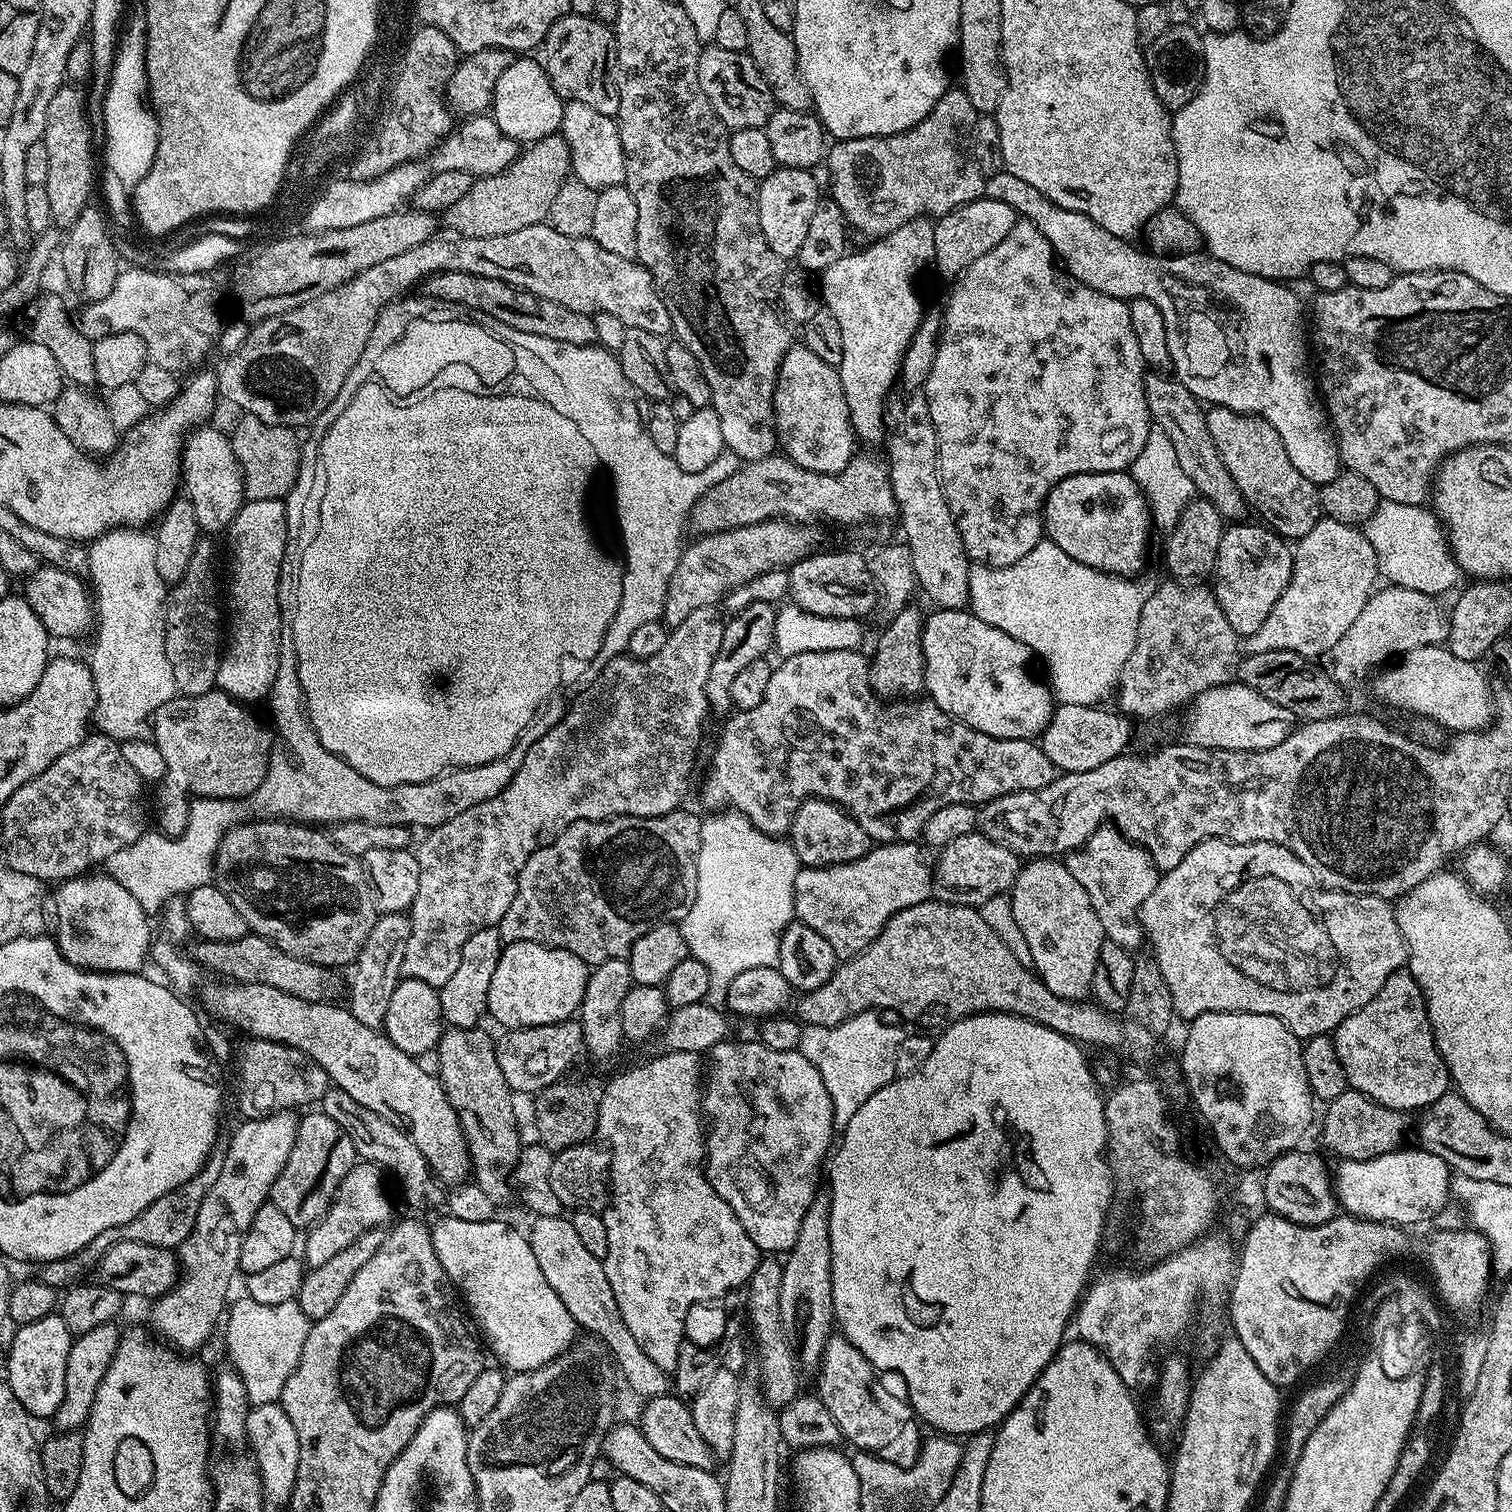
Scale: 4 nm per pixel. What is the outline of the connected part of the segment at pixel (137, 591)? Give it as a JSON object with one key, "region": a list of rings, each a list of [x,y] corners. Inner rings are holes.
{"region":[[[140,526],[112,528],[87,545],[86,576],[94,593],[96,623],[94,628],[96,645],[92,648],[92,660],[90,659],[96,691],[94,728],[97,733],[121,742],[149,739],[150,721],[158,706],[170,702],[172,697],[177,695],[174,673],[170,670],[170,661],[166,659],[164,641],[166,586],[158,574],[157,564],[154,563],[155,535],[151,531],[143,532],[143,530],[145,529]]]}

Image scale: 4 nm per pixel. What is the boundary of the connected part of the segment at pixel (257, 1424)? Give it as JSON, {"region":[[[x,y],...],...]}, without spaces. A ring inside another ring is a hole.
{"region":[[[279,1402],[249,1407],[246,1418],[248,1447],[260,1471],[260,1485],[264,1491],[264,1503],[269,1509],[283,1509],[290,1502],[298,1478],[298,1433],[290,1422],[286,1410]]]}

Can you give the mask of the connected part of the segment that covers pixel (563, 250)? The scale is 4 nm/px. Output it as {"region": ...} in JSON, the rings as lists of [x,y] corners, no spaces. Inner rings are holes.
{"region":[[[545,222],[535,224],[534,226],[526,226],[526,230],[518,230],[514,234],[498,234],[494,238],[470,238],[466,236],[463,238],[451,238],[452,240],[440,239],[433,238],[427,240],[426,242],[422,242],[422,246],[413,246],[412,249],[405,250],[403,254],[398,254],[395,258],[389,258],[386,262],[378,262],[378,266],[370,266],[370,270],[362,270],[357,276],[350,278],[342,286],[338,286],[334,290],[330,290],[310,302],[299,304],[294,310],[286,310],[277,316],[271,316],[265,320],[253,323],[249,327],[252,329],[249,330],[248,337],[229,354],[228,361],[220,368],[220,380],[218,376],[219,395],[221,392],[230,403],[237,404],[241,408],[239,410],[241,413],[253,416],[254,418],[262,418],[262,422],[266,422],[267,424],[291,428],[293,430],[307,429],[308,425],[314,422],[314,418],[318,418],[318,414],[322,414],[322,410],[326,410],[326,406],[330,406],[330,402],[334,402],[334,394],[338,394],[338,390],[342,390],[342,382],[346,382],[346,374],[350,374],[350,370],[354,370],[354,362],[358,362],[358,358],[362,358],[362,350],[366,350],[366,342],[370,338],[370,330],[374,330],[374,322],[378,319],[380,311],[386,305],[401,299],[410,290],[407,290],[407,288],[412,287],[414,284],[419,285],[427,276],[433,276],[439,272],[449,272],[450,270],[460,270],[466,274],[478,274],[482,278],[498,278],[502,282],[510,282],[522,290],[530,290],[530,294],[538,294],[538,298],[550,298],[550,302],[558,302],[558,306],[570,306],[570,310],[578,310],[579,312],[587,312],[589,314],[598,312],[614,314],[614,318],[619,318],[627,328],[650,330],[650,334],[661,338],[667,337],[672,332],[670,314],[666,310],[662,298],[656,292],[652,275],[644,269],[644,265],[636,260],[618,258],[618,254],[610,254],[610,250],[602,250],[602,246],[598,246],[598,242],[594,242],[587,236],[570,238],[566,234],[558,234],[558,230],[554,230]]]}

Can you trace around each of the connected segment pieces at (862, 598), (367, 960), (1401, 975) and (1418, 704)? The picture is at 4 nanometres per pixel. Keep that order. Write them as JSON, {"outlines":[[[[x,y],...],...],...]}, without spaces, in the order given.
{"outlines":[[[[813,551],[811,556],[800,560],[787,569],[788,596],[791,603],[815,616],[835,620],[860,620],[878,604],[876,584],[868,561],[856,552]]],[[[386,912],[377,915],[374,930],[370,930],[366,942],[362,942],[362,950],[350,965],[348,980],[346,976],[346,992],[348,988],[348,1011],[362,1022],[362,1026],[379,1029],[386,1018],[386,1010],[390,1006],[390,998],[402,979],[402,958],[406,954],[406,942],[410,942],[412,921],[407,915],[399,912]]],[[[1407,970],[1390,974],[1390,978],[1386,978],[1386,986],[1382,986],[1382,990],[1374,994],[1366,1006],[1350,1014],[1337,1026],[1332,1041],[1338,1050],[1338,1062],[1342,1062],[1342,1070],[1346,1070],[1349,1089],[1366,1094],[1382,1106],[1411,1114],[1412,1111],[1415,1113],[1429,1108],[1450,1091],[1448,1063],[1434,1042],[1424,995],[1416,979]]],[[[1444,644],[1422,646],[1377,671],[1371,681],[1372,692],[1382,703],[1425,716],[1449,728],[1449,733],[1483,732],[1493,723],[1494,699],[1480,667],[1479,663],[1456,657]]]]}

